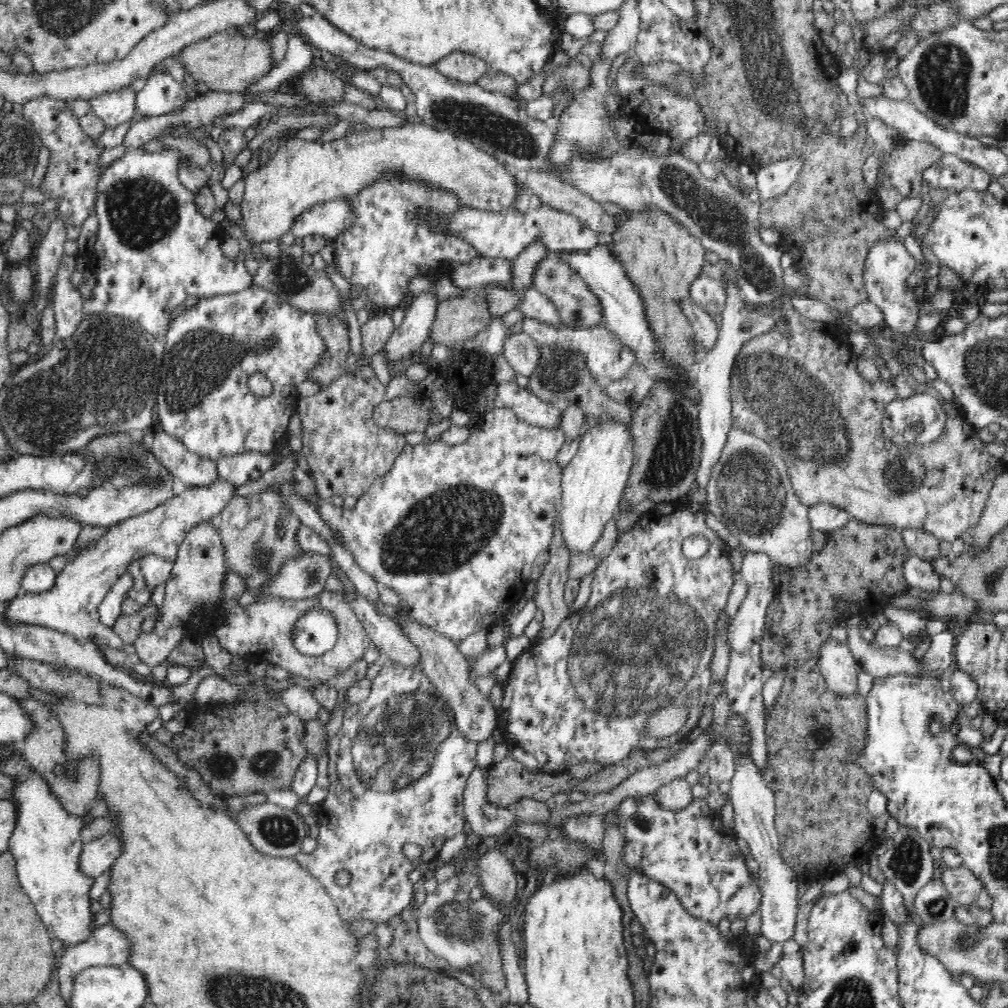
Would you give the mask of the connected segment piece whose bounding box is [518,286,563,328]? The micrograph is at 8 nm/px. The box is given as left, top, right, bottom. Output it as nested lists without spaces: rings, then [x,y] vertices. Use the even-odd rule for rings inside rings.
[[[534,286],[523,292],[518,309],[524,313],[524,317],[541,321],[546,325],[560,328],[563,324],[554,304]]]

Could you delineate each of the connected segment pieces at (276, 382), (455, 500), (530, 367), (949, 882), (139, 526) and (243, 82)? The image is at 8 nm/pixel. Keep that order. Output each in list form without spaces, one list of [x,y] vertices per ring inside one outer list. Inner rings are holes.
[[[254,285],[241,292],[204,297],[192,300],[189,307],[170,323],[167,335],[164,337],[165,348],[161,368],[161,381],[158,387],[158,428],[162,428],[169,435],[177,438],[188,450],[199,454],[201,457],[217,461],[219,458],[242,454],[244,452],[264,452],[273,453],[278,440],[287,433],[290,417],[299,406],[299,396],[296,388],[306,382],[308,370],[315,364],[323,352],[325,344],[316,333],[315,318],[312,312],[304,312],[291,306],[288,302],[283,302],[282,298],[274,292],[269,292],[260,286]],[[254,372],[262,372],[266,378],[272,382],[273,391],[269,396],[259,397],[254,395],[248,387],[248,378]]]
[[[499,407],[495,410],[487,411],[484,414],[480,422],[475,426],[472,426],[469,437],[461,443],[455,445],[447,445],[440,441],[430,441],[428,443],[420,443],[416,445],[406,445],[404,446],[404,450],[396,456],[396,460],[394,460],[394,464],[392,464],[392,468],[384,474],[381,478],[377,478],[372,482],[372,486],[368,488],[366,494],[358,497],[357,503],[355,507],[349,511],[348,509],[334,507],[332,505],[331,499],[321,498],[318,493],[315,494],[315,512],[318,512],[319,516],[322,517],[322,520],[326,521],[326,524],[330,526],[330,528],[334,531],[335,536],[340,542],[343,542],[343,546],[348,550],[352,555],[354,555],[356,563],[364,572],[367,572],[374,578],[376,582],[382,582],[388,588],[395,590],[399,594],[400,602],[397,607],[401,610],[401,613],[406,614],[409,620],[414,620],[417,624],[422,624],[422,626],[426,626],[427,628],[434,629],[434,632],[438,632],[439,636],[444,636],[447,640],[455,642],[455,644],[459,644],[461,640],[468,638],[470,634],[474,634],[474,632],[478,632],[481,628],[487,628],[494,626],[494,624],[506,623],[509,619],[508,614],[511,612],[512,606],[518,602],[518,600],[524,597],[524,591],[526,590],[526,585],[530,581],[530,570],[532,570],[532,566],[534,566],[534,562],[536,560],[536,556],[538,554],[549,551],[550,542],[552,542],[552,538],[554,538],[554,524],[558,521],[559,509],[561,508],[561,478],[562,472],[560,465],[555,464],[554,458],[555,455],[558,454],[558,450],[562,448],[562,445],[565,443],[565,434],[561,428],[546,428],[535,426],[529,423],[524,422],[524,420],[518,419],[518,416],[514,414],[514,412],[509,407]]]
[[[526,333],[508,334],[504,344],[504,357],[517,374],[530,378],[538,367],[541,350]]]
[[[942,865],[938,868],[940,880],[959,906],[970,907],[977,902],[983,883],[966,865],[952,868]]]
[[[214,481],[208,486],[186,487],[183,492],[174,498],[164,502],[162,506],[149,512],[139,514],[136,517],[126,519],[106,528],[105,533],[86,550],[83,550],[75,559],[67,562],[60,573],[57,573],[55,585],[42,594],[26,594],[24,598],[8,599],[5,609],[1,612],[3,620],[11,624],[26,624],[45,626],[60,632],[70,632],[74,637],[82,636],[82,640],[91,640],[96,637],[97,641],[105,643],[114,649],[123,649],[123,641],[114,633],[113,629],[106,627],[100,621],[98,606],[102,602],[106,593],[116,584],[122,574],[127,574],[128,566],[136,560],[141,561],[144,556],[156,554],[168,562],[176,561],[180,544],[190,529],[194,528],[198,522],[216,519],[224,506],[234,498],[235,485],[228,481]]]
[[[235,29],[220,31],[211,37],[200,39],[185,46],[175,57],[184,64],[186,75],[192,75],[199,83],[204,83],[209,90],[223,90],[224,92],[243,92],[254,82],[259,82],[260,78],[264,78],[272,68],[272,58],[270,58],[270,44],[266,40],[260,38],[242,38],[238,36]]]

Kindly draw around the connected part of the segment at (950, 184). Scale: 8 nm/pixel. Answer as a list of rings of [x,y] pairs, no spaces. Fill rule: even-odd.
[[[944,153],[942,158],[930,165],[924,172],[923,183],[928,188],[944,188],[949,192],[960,190],[987,190],[990,184],[990,173],[972,162],[966,162],[952,153]]]

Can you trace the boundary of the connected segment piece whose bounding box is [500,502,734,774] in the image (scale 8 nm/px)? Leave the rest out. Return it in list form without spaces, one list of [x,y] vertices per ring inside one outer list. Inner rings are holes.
[[[661,502],[656,504],[645,516],[640,516],[632,528],[625,533],[621,533],[614,544],[610,555],[606,556],[598,568],[594,571],[591,583],[591,594],[586,598],[586,604],[579,610],[569,612],[567,617],[559,623],[552,635],[548,635],[544,642],[538,646],[532,646],[528,650],[530,656],[520,656],[514,664],[514,670],[510,674],[510,680],[504,688],[504,702],[500,706],[500,722],[504,732],[508,734],[506,738],[516,742],[520,748],[524,748],[528,754],[532,754],[539,763],[542,773],[562,774],[566,773],[566,768],[576,766],[588,761],[600,762],[601,764],[614,765],[615,763],[627,759],[631,751],[645,751],[651,755],[660,754],[660,748],[671,746],[682,739],[698,725],[698,720],[702,716],[702,709],[705,701],[709,698],[708,686],[711,684],[712,652],[714,652],[714,635],[719,616],[723,614],[725,606],[729,601],[730,589],[734,579],[733,570],[730,563],[730,550],[724,546],[724,541],[705,522],[680,522],[677,520],[679,510],[682,510],[680,503]],[[690,536],[704,536],[708,542],[708,552],[698,558],[698,560],[688,560],[682,553],[682,542]],[[670,706],[688,707],[688,720],[685,725],[671,737],[655,737],[646,732],[648,717],[653,712],[658,712],[662,708]]]

